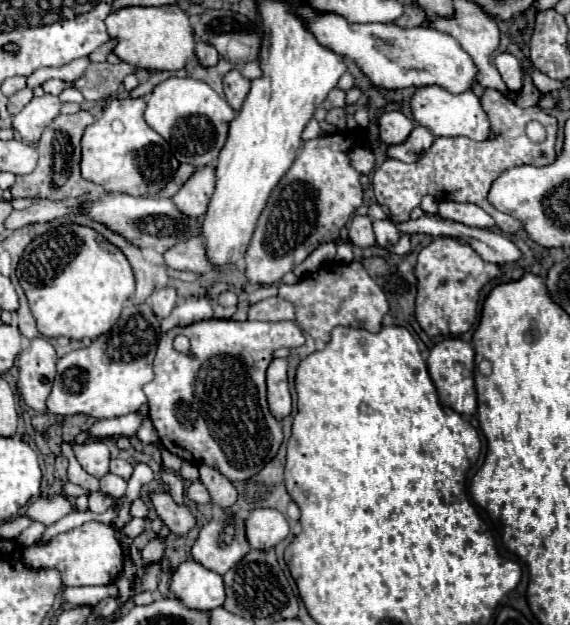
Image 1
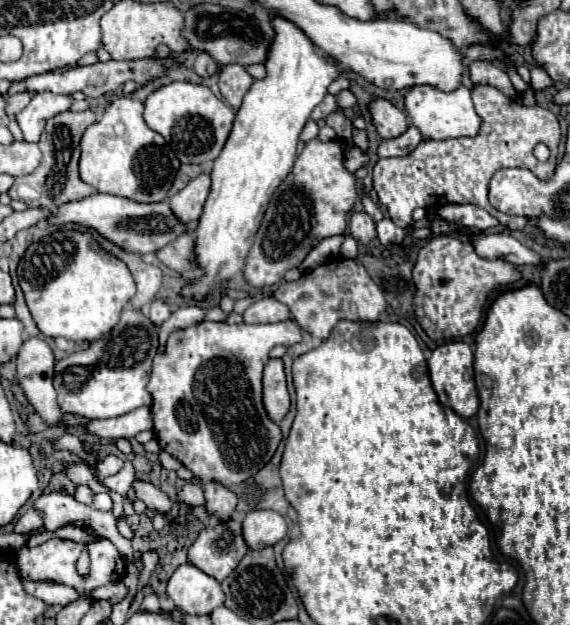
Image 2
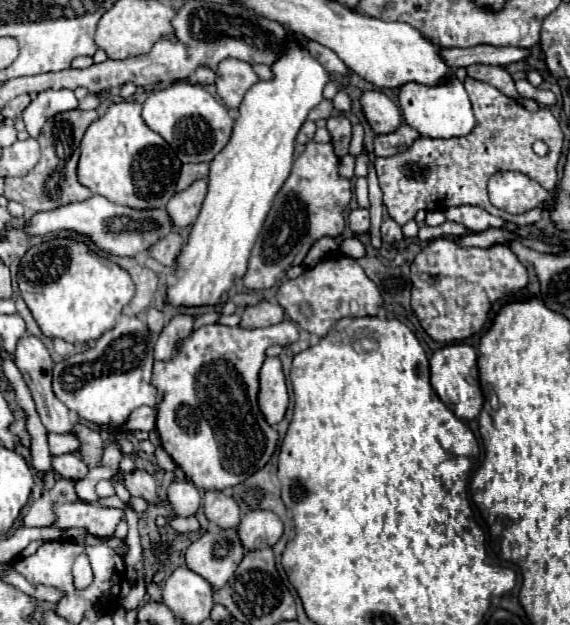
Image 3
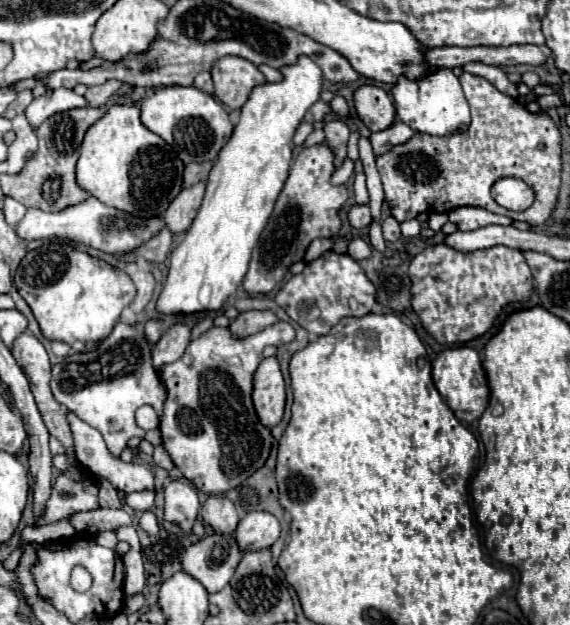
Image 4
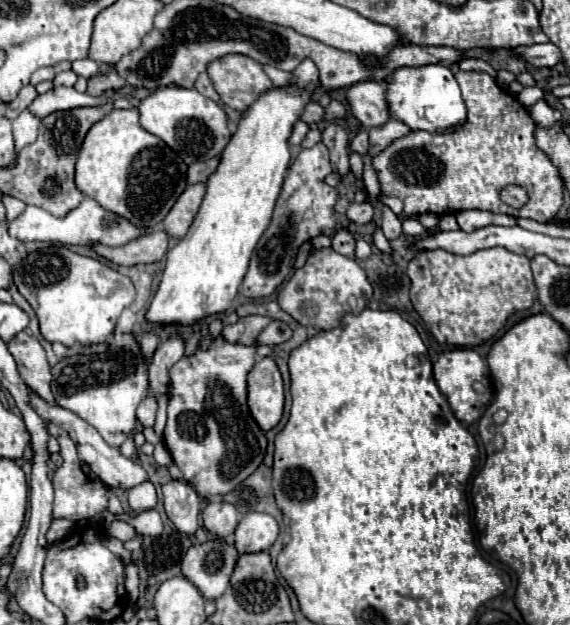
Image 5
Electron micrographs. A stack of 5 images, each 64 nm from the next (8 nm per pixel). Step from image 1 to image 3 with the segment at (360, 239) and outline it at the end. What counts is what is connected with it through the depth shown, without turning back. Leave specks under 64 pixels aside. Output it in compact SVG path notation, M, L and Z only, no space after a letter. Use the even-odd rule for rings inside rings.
M356 208L348 216L348 224L354 234L364 234L370 228L370 214L366 208Z

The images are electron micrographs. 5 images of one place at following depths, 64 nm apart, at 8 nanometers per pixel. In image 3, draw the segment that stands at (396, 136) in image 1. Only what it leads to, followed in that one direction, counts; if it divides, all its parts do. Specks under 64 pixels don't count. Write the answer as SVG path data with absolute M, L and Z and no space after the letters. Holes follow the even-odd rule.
M366 90L360 96L362 112L374 130L374 134L388 134L398 130L402 124L402 114L398 106L380 90Z

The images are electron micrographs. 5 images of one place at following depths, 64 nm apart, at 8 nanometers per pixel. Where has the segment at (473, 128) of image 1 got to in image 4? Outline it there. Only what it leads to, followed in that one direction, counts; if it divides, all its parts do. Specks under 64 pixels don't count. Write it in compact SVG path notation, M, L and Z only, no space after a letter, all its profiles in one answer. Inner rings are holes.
M438 68L438 72L434 72L434 76L426 76L426 80L406 80L406 76L402 76L402 80L392 86L390 94L394 98L396 118L408 124L414 132L450 136L456 132L466 132L470 126L470 108L462 86L448 68Z

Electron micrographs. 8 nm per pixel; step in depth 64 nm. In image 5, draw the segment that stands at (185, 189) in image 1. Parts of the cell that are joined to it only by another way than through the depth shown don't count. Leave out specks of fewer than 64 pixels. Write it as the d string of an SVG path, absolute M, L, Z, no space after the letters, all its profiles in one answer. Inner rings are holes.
M192 184L176 200L176 204L172 206L172 210L164 218L164 232L170 238L182 238L182 236L186 236L186 232L188 232L188 228L190 228L196 212L198 212L198 208L202 204L204 192L206 192L204 184Z

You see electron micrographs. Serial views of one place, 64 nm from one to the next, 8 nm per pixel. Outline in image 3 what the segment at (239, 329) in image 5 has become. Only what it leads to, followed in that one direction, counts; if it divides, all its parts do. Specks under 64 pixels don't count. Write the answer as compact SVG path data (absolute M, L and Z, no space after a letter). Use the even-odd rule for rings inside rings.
M260 302L242 312L240 328L262 328L284 320L284 308L276 302Z

